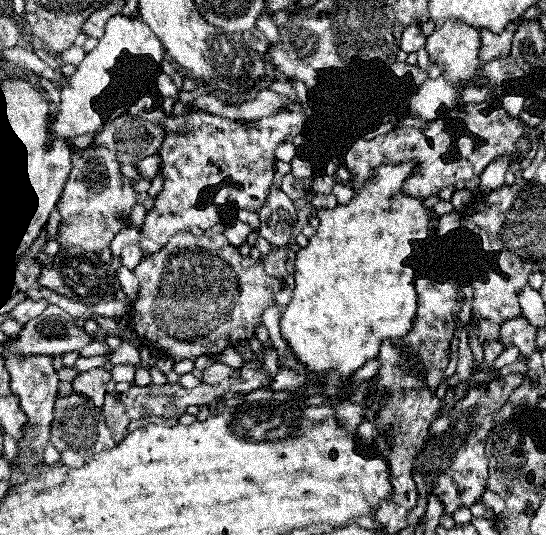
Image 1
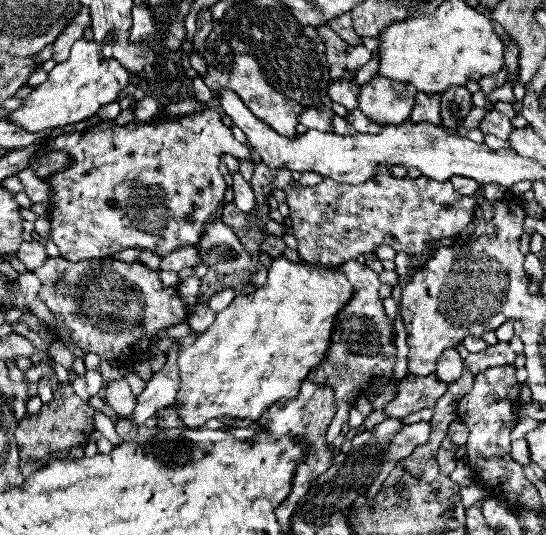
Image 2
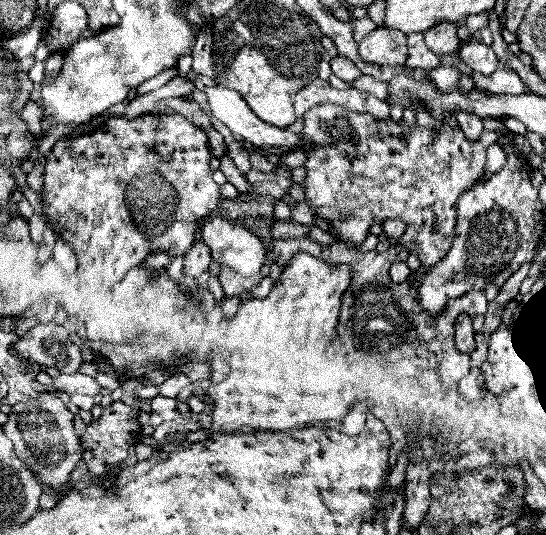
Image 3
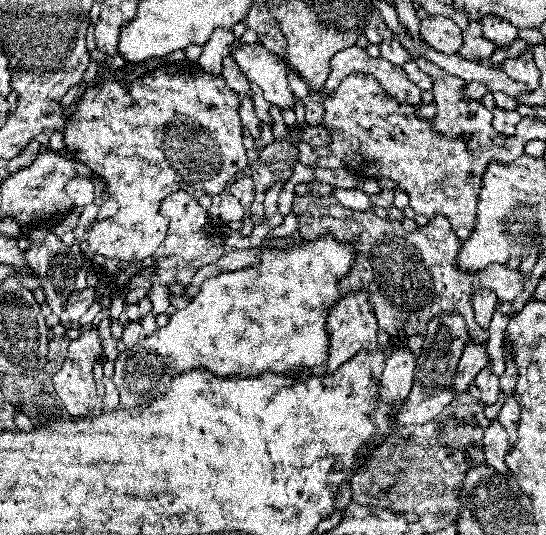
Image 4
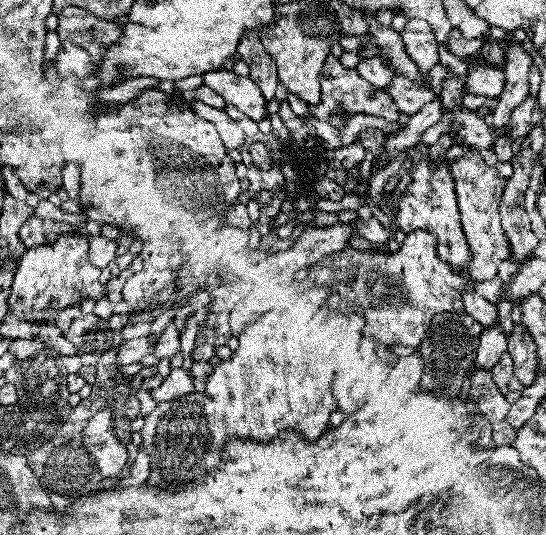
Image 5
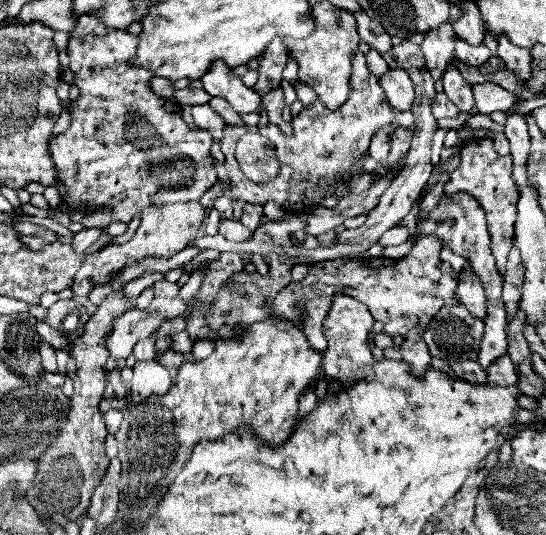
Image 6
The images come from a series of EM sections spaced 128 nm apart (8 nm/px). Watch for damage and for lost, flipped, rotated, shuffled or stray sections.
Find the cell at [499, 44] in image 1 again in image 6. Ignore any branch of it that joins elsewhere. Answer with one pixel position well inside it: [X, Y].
[473, 56]

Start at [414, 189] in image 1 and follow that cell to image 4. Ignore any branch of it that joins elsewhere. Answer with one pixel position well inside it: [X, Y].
[438, 162]

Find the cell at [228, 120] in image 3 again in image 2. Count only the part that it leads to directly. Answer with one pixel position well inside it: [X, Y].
[344, 159]

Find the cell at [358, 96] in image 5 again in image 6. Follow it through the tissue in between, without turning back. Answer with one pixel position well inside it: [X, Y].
[310, 167]

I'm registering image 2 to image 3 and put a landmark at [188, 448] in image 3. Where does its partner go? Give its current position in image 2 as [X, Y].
[133, 454]

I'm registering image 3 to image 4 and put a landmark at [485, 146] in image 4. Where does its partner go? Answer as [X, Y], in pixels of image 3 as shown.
[455, 155]

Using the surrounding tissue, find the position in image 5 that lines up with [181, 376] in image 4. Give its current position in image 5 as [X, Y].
[227, 438]

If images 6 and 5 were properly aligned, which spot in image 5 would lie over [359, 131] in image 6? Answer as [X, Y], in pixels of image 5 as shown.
[344, 116]

